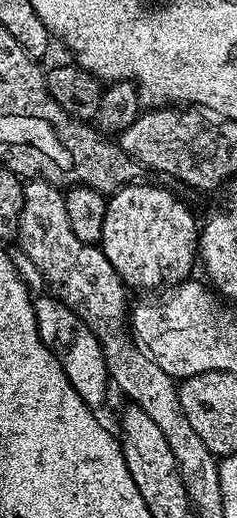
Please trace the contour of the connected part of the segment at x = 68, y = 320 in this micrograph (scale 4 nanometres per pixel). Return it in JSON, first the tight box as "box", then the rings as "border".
{"box":[33,297,111,408],"border":[[[56,297],[34,298],[33,312],[37,314],[39,337],[53,350],[59,365],[63,365],[63,373],[67,373],[67,381],[75,385],[75,393],[83,397],[88,407],[100,408],[100,403],[105,399],[105,386],[110,386],[111,376],[96,333],[67,304]]]}

